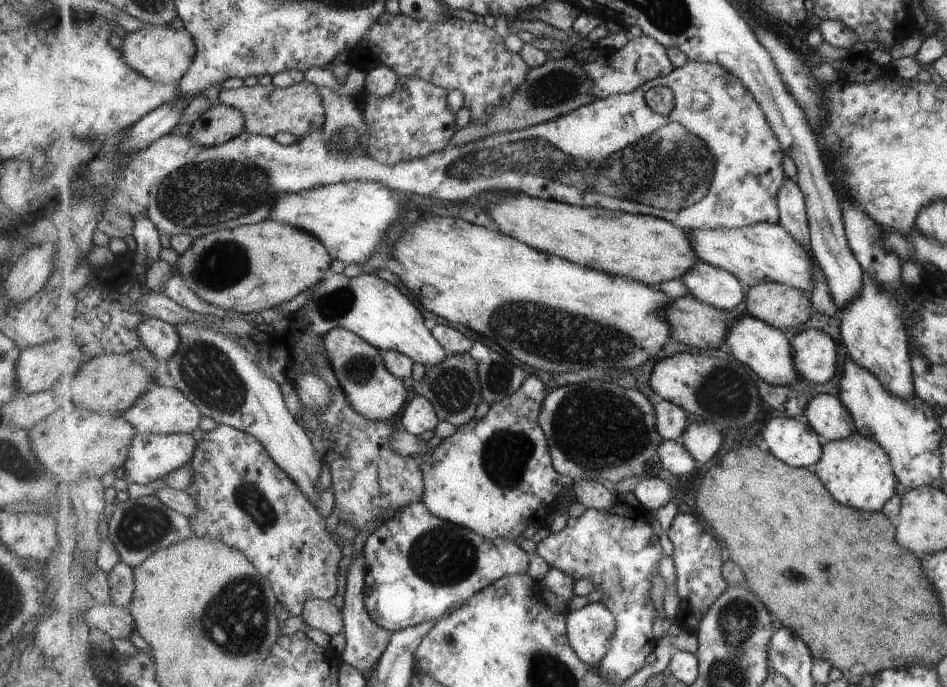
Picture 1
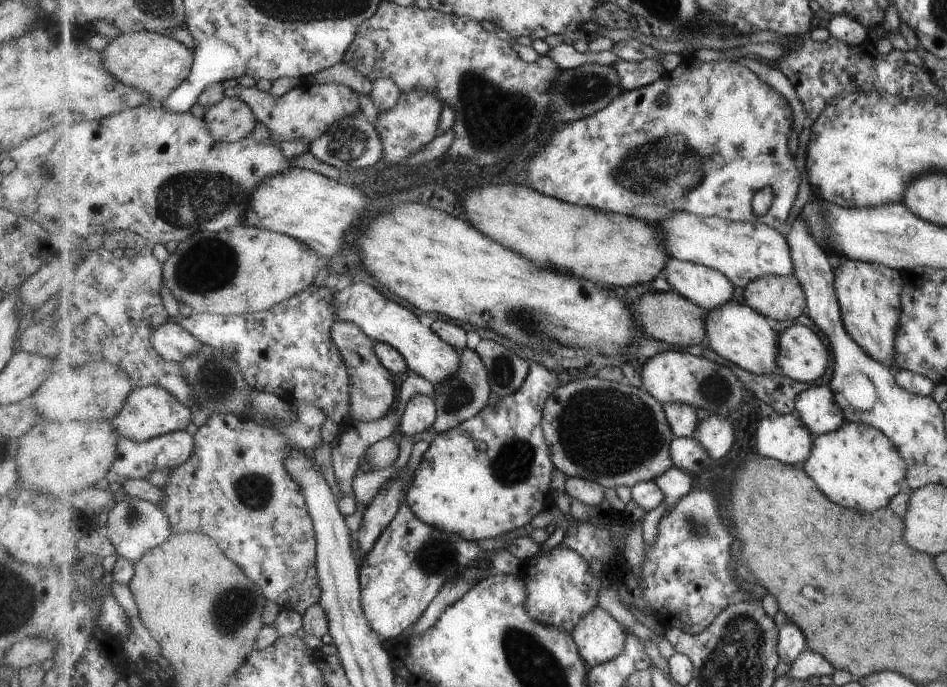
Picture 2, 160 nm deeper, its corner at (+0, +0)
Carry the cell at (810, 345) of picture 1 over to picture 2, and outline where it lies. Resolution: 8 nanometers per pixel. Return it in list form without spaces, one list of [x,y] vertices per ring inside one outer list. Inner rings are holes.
[[[796,323],[779,336],[777,370],[781,374],[801,382],[813,382],[825,374],[829,350],[811,328]]]

